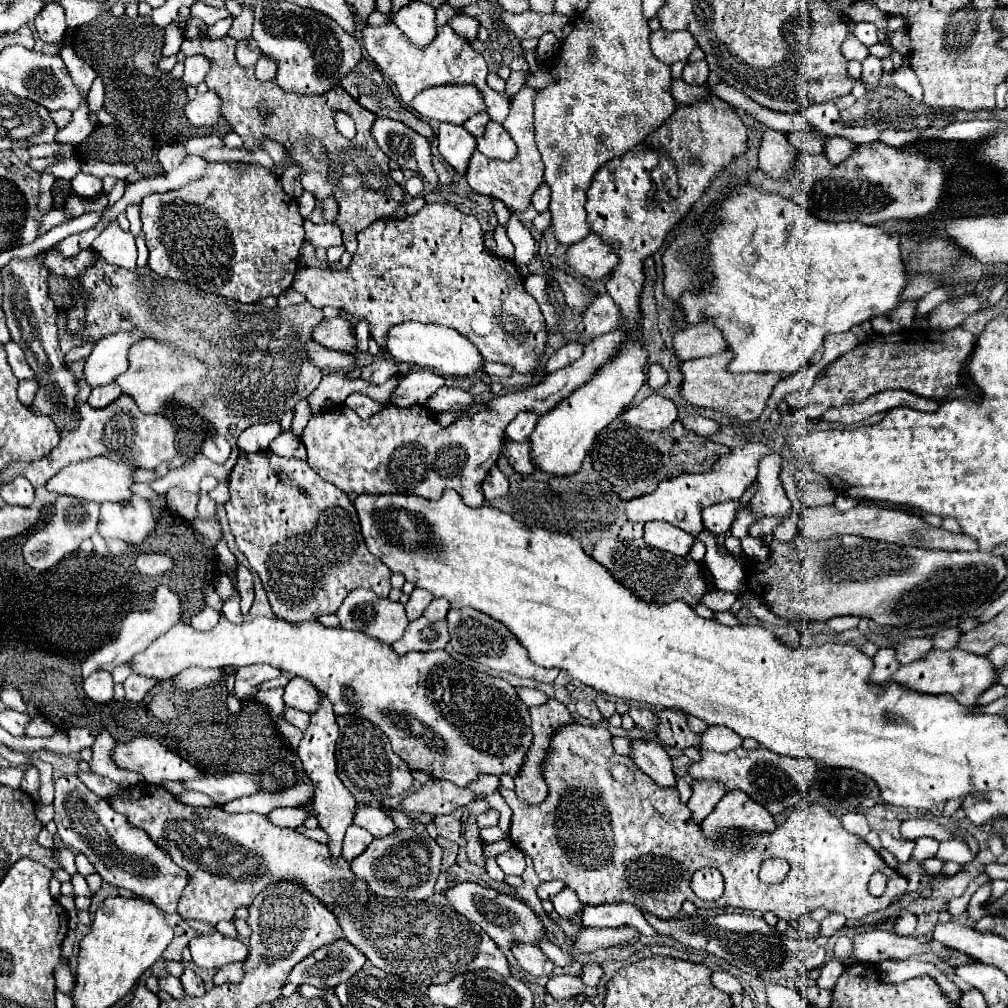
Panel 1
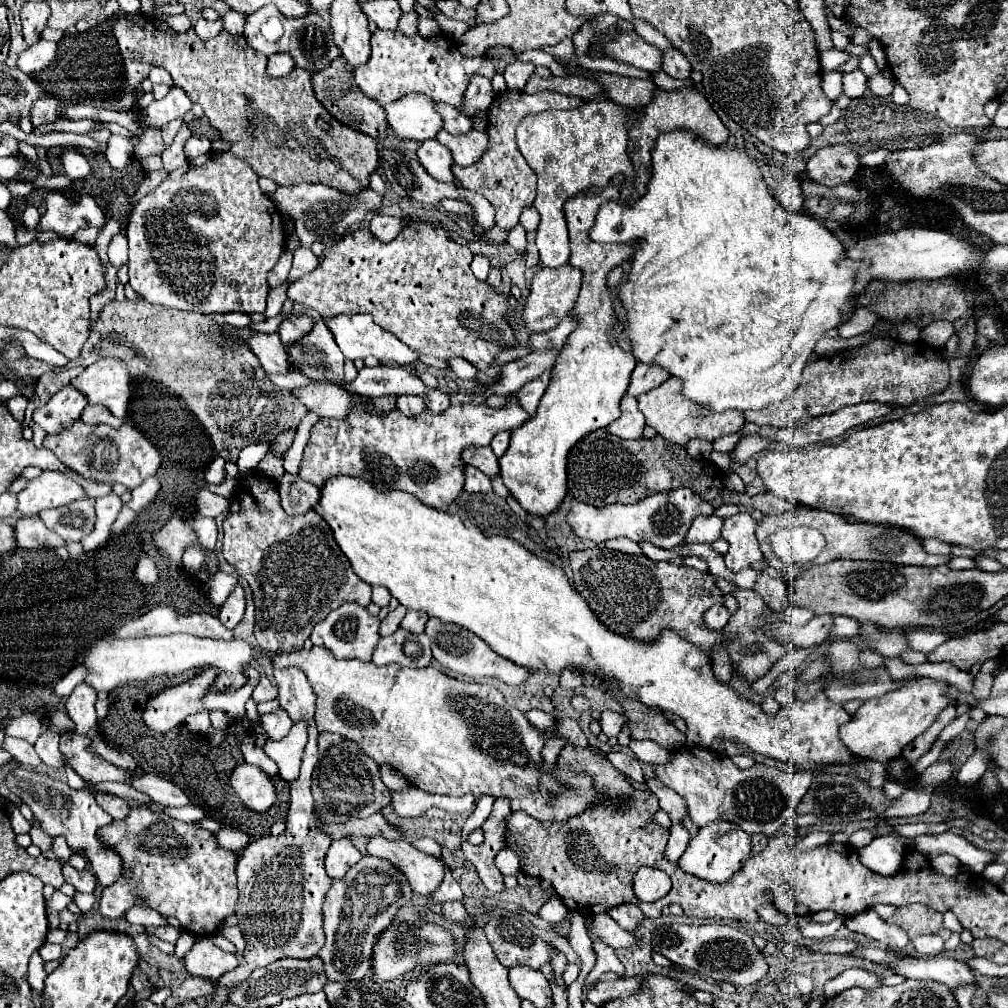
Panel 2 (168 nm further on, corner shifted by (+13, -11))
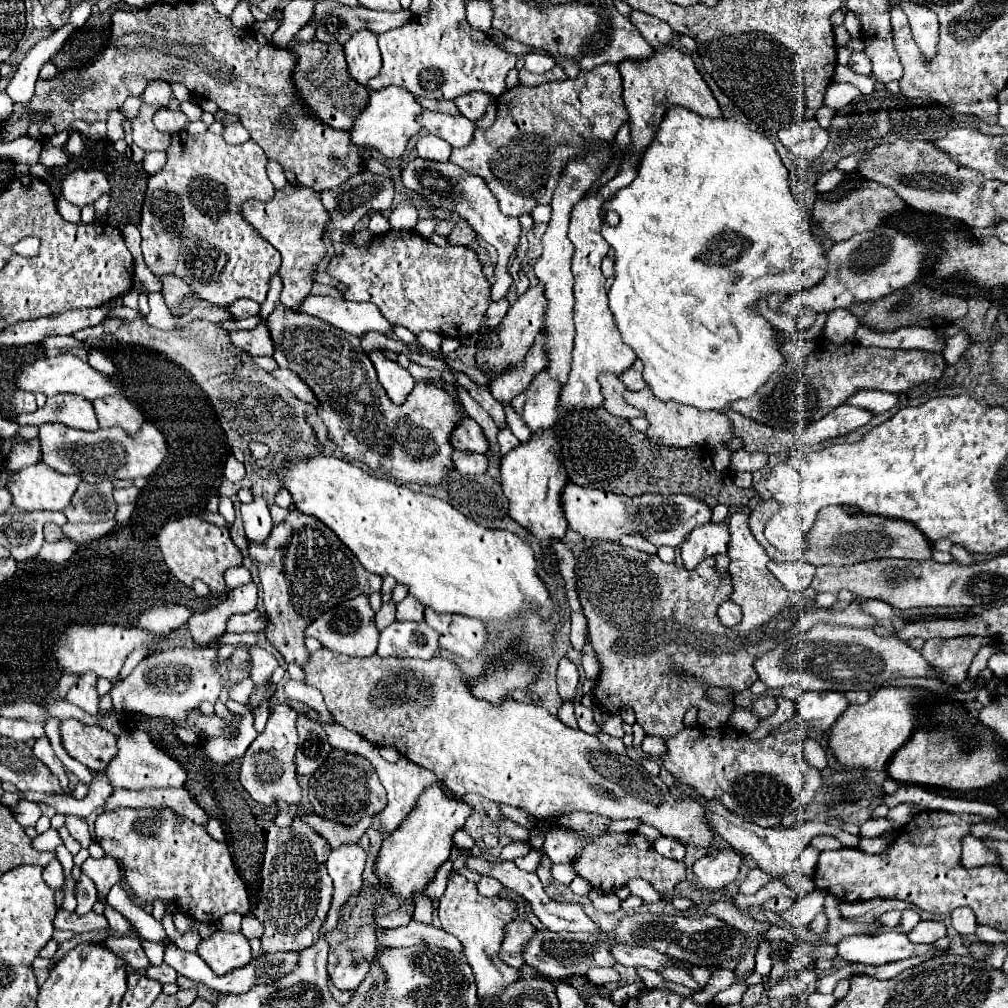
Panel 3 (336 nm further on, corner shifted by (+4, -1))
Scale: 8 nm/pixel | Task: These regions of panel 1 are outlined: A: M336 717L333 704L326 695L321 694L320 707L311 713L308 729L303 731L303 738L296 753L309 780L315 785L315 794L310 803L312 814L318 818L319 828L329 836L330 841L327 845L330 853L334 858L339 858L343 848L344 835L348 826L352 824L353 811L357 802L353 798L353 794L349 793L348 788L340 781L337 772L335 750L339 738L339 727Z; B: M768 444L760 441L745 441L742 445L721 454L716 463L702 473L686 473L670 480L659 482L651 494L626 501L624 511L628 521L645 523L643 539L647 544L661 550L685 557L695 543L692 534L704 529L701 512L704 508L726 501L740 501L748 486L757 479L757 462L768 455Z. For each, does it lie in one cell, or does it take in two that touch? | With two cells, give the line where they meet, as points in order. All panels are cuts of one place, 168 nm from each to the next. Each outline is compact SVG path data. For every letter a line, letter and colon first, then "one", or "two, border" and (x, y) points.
A: one
B: two, border (645, 523), (650, 520), (663, 520), (691, 534)

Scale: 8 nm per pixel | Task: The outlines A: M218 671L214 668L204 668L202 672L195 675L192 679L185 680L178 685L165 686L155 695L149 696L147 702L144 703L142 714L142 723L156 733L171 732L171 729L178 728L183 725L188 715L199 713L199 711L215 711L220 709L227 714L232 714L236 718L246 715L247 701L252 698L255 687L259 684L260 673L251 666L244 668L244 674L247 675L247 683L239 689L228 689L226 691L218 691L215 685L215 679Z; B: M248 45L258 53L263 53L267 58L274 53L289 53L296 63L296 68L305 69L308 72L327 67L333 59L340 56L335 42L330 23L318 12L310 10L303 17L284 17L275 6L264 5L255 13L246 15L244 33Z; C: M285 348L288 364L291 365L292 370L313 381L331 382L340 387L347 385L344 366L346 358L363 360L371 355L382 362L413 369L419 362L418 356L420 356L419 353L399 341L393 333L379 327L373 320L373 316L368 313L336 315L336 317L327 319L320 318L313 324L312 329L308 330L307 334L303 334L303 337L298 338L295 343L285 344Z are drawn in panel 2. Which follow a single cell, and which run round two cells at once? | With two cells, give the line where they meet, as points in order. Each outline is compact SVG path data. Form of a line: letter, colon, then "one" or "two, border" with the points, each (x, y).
A: one
B: one
C: two, border (322, 319), (334, 339), (334, 343), (345, 358)

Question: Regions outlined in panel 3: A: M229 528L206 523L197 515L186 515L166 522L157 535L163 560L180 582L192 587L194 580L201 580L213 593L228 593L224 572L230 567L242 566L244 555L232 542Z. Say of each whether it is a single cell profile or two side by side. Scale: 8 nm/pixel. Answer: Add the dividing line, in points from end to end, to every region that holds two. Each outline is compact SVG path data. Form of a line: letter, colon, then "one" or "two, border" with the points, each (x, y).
A: one

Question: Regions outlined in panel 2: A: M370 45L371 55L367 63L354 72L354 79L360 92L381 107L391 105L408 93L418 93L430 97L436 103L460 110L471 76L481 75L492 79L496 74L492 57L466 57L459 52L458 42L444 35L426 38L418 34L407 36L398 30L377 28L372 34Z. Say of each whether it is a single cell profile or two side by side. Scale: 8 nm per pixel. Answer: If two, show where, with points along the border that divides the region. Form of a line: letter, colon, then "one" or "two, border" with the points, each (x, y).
A: one

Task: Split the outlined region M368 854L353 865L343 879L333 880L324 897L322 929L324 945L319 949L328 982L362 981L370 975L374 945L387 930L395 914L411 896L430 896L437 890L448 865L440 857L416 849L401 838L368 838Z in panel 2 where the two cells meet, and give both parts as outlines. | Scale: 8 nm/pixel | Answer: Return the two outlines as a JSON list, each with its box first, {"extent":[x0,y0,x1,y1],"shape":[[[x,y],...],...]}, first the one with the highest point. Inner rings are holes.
[{"extent":[366,836,448,896],"shape":[[[380,836],[368,838],[366,849],[368,854],[389,861],[403,873],[413,895],[430,896],[440,886],[448,868],[443,859],[416,849],[412,842],[404,838],[399,840]]]},{"extent":[319,854,412,982],"shape":[[[367,854],[353,865],[343,879],[333,880],[324,897],[322,929],[324,945],[319,949],[328,982],[362,981],[370,975],[374,945],[387,930],[395,914],[410,902],[412,894],[403,873],[387,860]]]}]

